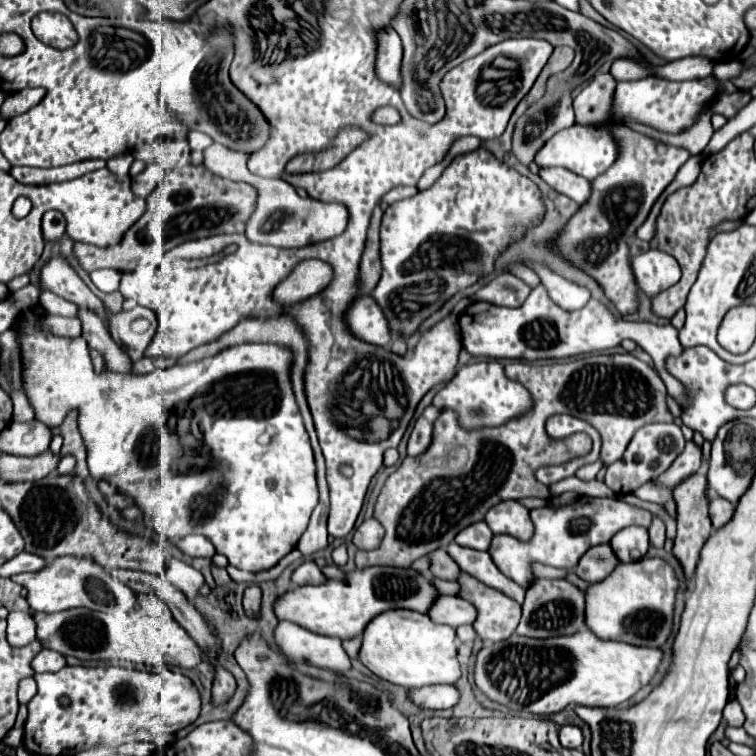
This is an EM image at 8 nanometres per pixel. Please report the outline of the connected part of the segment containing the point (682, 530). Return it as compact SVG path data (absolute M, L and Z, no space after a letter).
M696 472L688 480L684 480L680 486L674 488L674 500L678 506L678 534L676 534L672 552L682 562L684 574L688 578L692 578L696 562L700 558L700 550L706 544L706 538L712 534L712 524L708 518L708 502L706 502L706 494L704 494L706 484L708 484L706 476L702 472Z

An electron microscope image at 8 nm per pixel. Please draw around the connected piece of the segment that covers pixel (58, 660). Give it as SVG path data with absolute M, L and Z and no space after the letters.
M44 648L42 652L38 652L38 656L34 656L32 666L34 666L34 672L58 672L60 668L66 666L66 660L62 654Z

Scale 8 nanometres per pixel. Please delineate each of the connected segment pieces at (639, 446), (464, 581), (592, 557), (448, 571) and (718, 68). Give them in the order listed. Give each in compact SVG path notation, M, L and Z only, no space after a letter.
M646 424L634 434L634 438L628 444L622 460L608 466L604 482L618 496L630 494L636 488L640 488L642 484L660 476L678 458L678 454L682 452L684 446L686 446L686 440L682 436L680 426L676 426L676 424Z
M466 572L458 578L458 584L462 584L458 596L470 600L478 610L474 630L484 642L502 642L514 634L520 620L518 602L494 588L488 588Z
M600 544L600 546L594 546L590 548L578 562L576 566L576 574L590 582L590 584L596 584L596 582L602 582L606 576L612 574L612 570L620 564L620 560L616 558L616 554L612 552L610 544Z
M438 548L430 554L432 558L432 564L430 564L430 572L432 576L436 578L442 578L442 580L456 580L460 576L460 568L458 564L450 558L450 554L444 550L444 548Z
M738 60L714 64L714 76L718 76L718 80L734 80L740 74L742 74L742 62Z

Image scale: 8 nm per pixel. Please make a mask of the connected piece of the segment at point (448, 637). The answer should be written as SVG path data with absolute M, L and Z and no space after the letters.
M390 610L376 616L366 626L360 648L360 660L370 672L408 690L428 684L456 684L462 676L456 654L456 630L434 624L428 614L414 610Z

